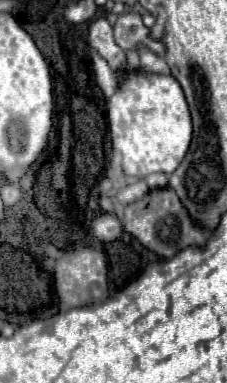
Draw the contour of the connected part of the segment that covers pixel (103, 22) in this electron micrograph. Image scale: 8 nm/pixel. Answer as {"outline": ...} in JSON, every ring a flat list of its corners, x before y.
{"outline":[[96,18,90,24,88,42,90,42,90,48,96,50,114,70,118,70,118,68,122,68,126,64,126,54,114,42,114,38,112,38,112,26,108,24,106,18]]}

